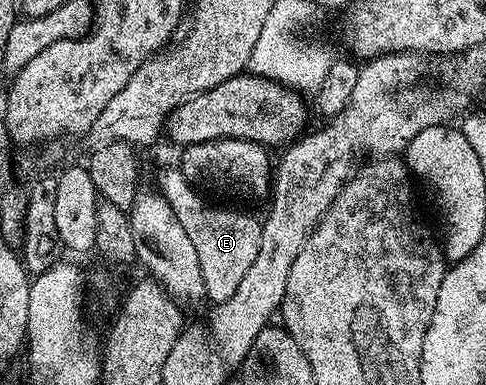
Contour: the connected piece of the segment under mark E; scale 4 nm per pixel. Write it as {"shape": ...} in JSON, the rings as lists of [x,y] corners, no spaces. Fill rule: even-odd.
{"shape":[[[179,167],[161,170],[158,191],[166,198],[166,202],[170,202],[182,230],[190,234],[190,242],[194,242],[194,250],[198,250],[207,299],[212,299],[211,303],[217,305],[226,302],[226,298],[238,290],[242,278],[246,278],[246,270],[254,266],[254,258],[258,258],[258,250],[262,246],[261,221],[236,208],[207,204],[192,188],[195,188],[193,181],[187,180]]]}

